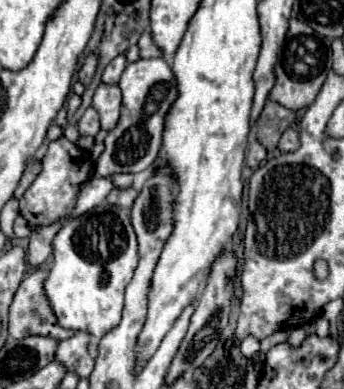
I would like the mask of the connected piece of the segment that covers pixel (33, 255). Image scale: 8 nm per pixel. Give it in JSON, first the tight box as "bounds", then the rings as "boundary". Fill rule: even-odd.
{"bounds":[28,219,66,269],"boundary":[[[62,219],[60,223],[42,227],[42,229],[34,229],[30,235],[30,243],[28,243],[28,265],[32,265],[34,269],[40,267],[48,255],[52,253],[52,239],[58,233],[58,229],[66,223],[66,219]]]}

